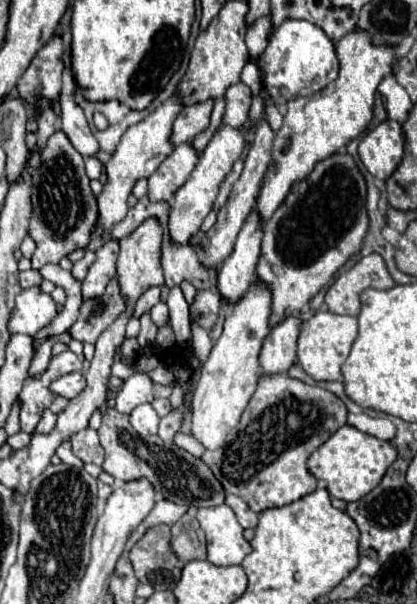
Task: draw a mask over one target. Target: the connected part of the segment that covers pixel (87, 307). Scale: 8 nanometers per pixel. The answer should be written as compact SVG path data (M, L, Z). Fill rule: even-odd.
M113 279L101 297L83 301L79 309L79 317L71 325L69 335L81 343L95 343L101 331L105 331L123 309L125 309L125 303L119 295L117 281Z

